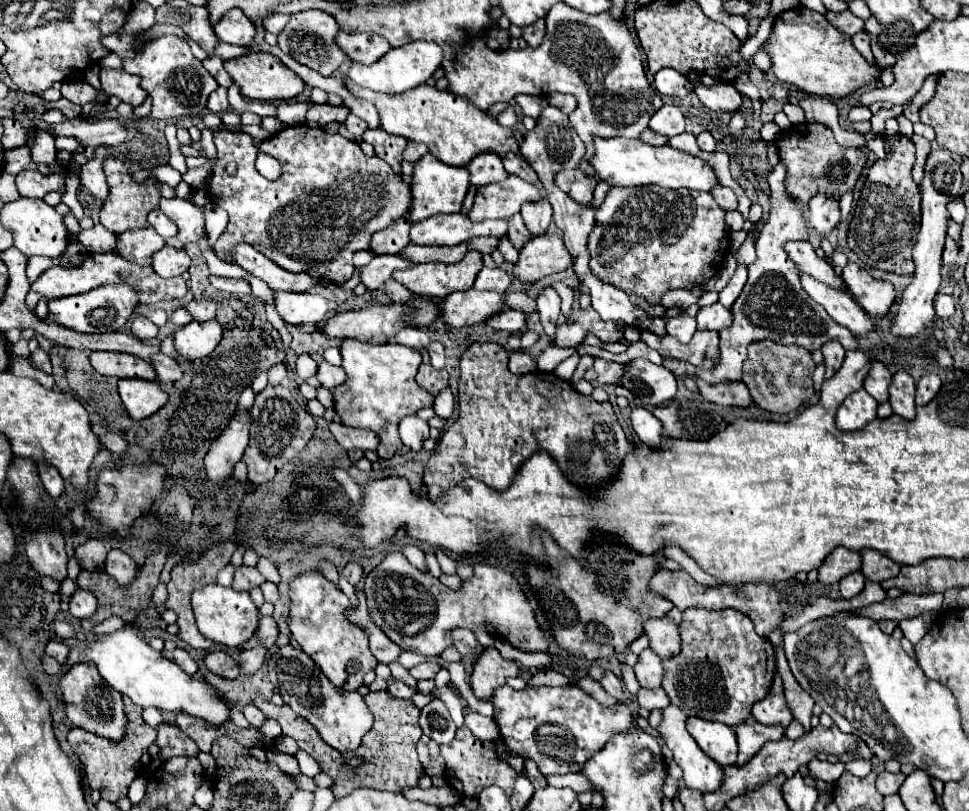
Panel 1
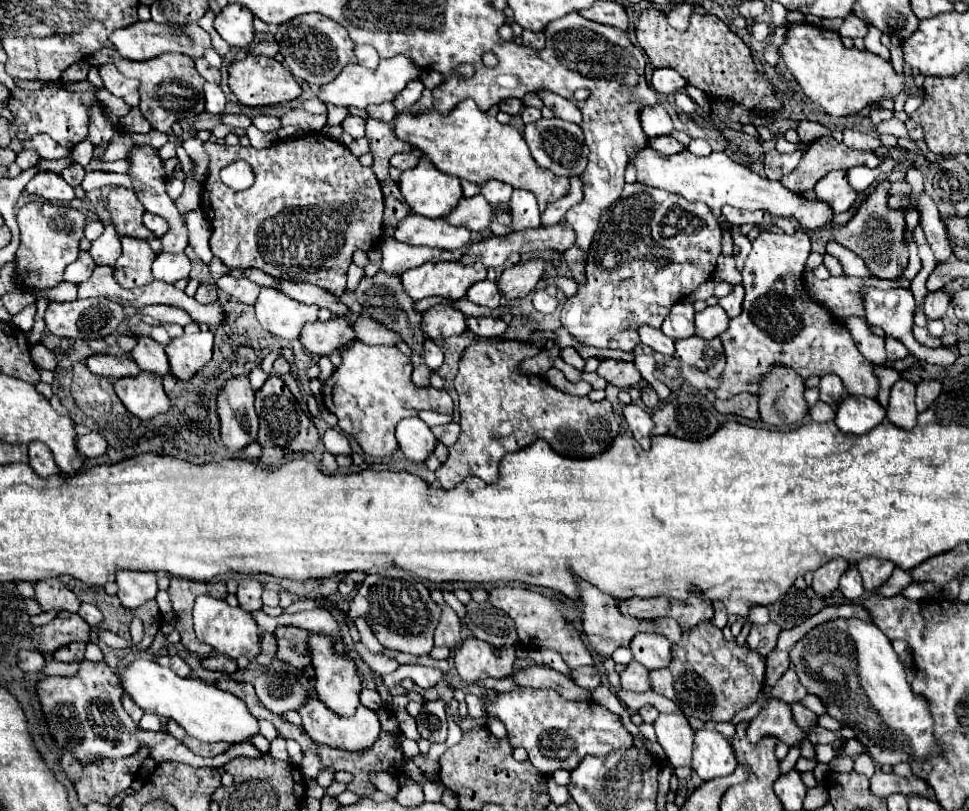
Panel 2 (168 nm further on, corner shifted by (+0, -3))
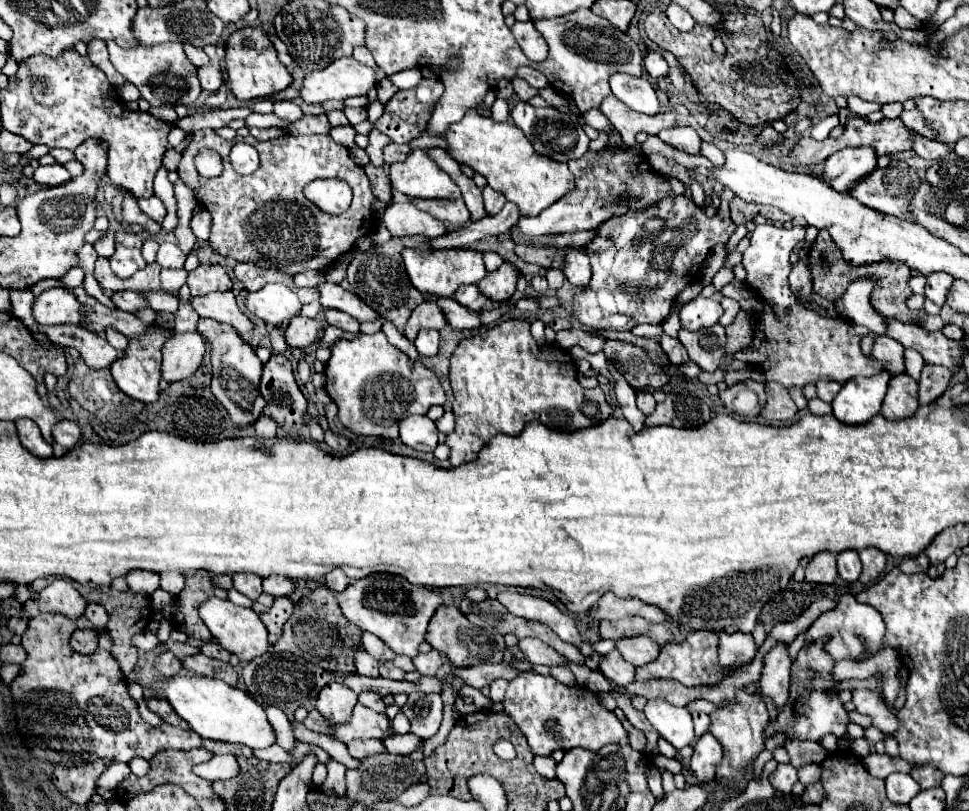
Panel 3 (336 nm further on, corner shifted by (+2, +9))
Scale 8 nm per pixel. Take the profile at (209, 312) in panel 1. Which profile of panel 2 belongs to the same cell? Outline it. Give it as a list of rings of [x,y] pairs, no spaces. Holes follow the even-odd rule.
[[[142,306],[142,308],[138,308],[138,314],[150,316],[152,320],[156,320],[160,324],[166,324],[166,322],[176,322],[180,326],[190,324],[188,314],[184,314],[184,310],[178,310],[174,306]]]

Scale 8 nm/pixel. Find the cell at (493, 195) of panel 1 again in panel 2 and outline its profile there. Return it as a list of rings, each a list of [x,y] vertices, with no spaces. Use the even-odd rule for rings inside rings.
[[[476,194],[472,198],[462,198],[458,202],[458,206],[446,214],[446,222],[454,224],[454,226],[462,226],[470,232],[484,232],[490,224],[490,218],[494,216],[494,212],[506,212],[506,208],[494,208],[486,202],[486,198],[482,194]]]

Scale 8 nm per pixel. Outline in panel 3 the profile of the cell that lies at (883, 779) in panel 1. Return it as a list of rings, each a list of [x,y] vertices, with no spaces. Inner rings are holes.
[[[868,754],[864,758],[864,766],[866,770],[874,776],[874,778],[888,778],[894,772],[906,772],[910,774],[912,766],[908,762],[904,762],[902,758],[890,758],[888,754]]]

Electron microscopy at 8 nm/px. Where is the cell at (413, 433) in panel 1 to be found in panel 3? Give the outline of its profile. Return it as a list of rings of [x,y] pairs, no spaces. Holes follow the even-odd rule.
[[[410,414],[400,422],[400,440],[418,452],[434,452],[438,446],[438,428],[428,416]]]

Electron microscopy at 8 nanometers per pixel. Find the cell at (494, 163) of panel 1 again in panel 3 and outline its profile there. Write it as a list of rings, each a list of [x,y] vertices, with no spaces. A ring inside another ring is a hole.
[[[484,186],[482,192],[484,192],[484,206],[486,206],[486,212],[488,212],[488,214],[496,214],[496,212],[506,204],[504,194],[492,190],[490,186]]]

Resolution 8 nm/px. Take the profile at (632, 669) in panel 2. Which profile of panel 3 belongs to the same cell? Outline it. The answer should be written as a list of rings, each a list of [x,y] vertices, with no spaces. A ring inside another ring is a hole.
[[[612,650],[604,656],[598,670],[616,686],[634,682],[634,674],[636,674],[636,668],[630,662],[624,662],[624,658],[620,658],[620,654],[616,650]]]

